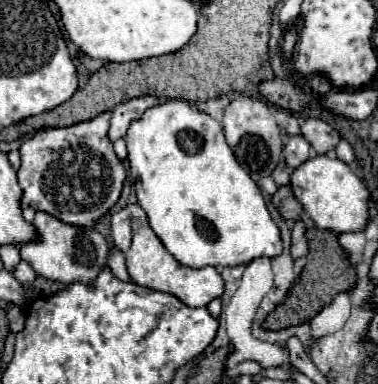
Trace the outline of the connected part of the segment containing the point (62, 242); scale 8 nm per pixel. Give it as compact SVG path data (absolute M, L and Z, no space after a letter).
M38 211L32 223L38 229L40 237L34 243L20 245L20 255L24 261L32 265L32 269L40 277L60 281L64 285L94 283L94 279L100 275L102 267L106 267L106 261L112 253L112 245L106 241L106 237L100 231L96 231L94 227L78 227L78 225L64 223L58 217L44 211Z

